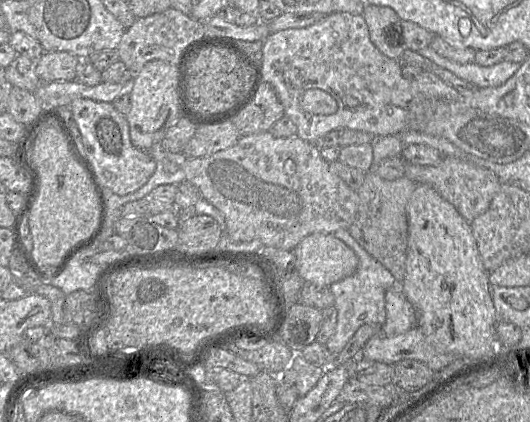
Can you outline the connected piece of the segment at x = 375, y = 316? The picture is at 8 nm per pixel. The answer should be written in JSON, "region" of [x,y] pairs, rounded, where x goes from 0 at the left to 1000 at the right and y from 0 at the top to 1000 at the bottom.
{"region":[[[638,543],[628,557],[658,583],[674,604],[677,623],[668,649],[638,668],[621,675],[621,685],[630,699],[630,725],[636,732],[636,765],[630,794],[613,815],[619,829],[636,841],[653,820],[670,787],[689,768],[723,770],[728,756],[726,694],[738,682],[749,682],[755,668],[749,668],[743,654],[713,616],[700,607],[657,550],[653,543]]]}

